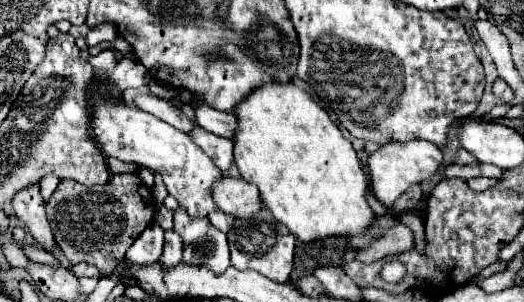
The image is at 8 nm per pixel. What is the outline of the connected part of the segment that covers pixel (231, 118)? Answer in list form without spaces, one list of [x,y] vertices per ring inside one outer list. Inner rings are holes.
[[[200,104],[196,110],[196,122],[198,126],[202,126],[204,130],[216,134],[216,136],[224,136],[224,138],[234,138],[238,126],[238,118],[236,114],[228,114],[228,112],[218,112],[218,110],[212,110],[210,106],[206,104]]]

